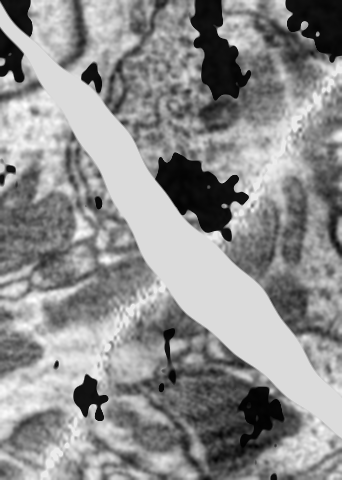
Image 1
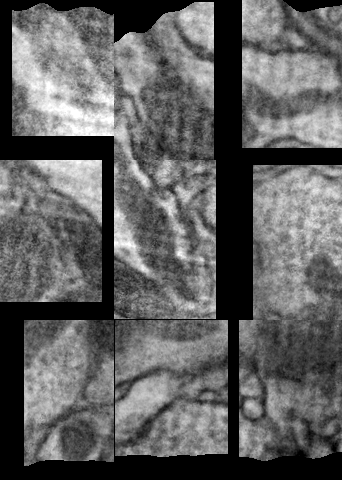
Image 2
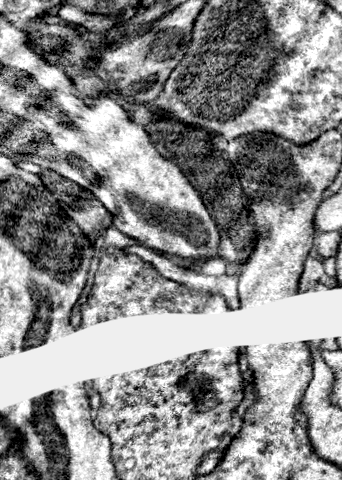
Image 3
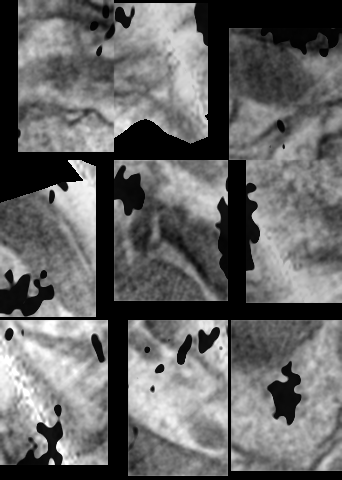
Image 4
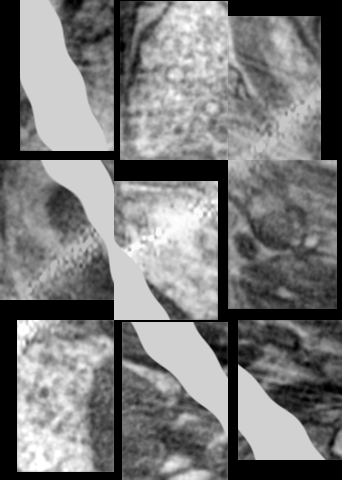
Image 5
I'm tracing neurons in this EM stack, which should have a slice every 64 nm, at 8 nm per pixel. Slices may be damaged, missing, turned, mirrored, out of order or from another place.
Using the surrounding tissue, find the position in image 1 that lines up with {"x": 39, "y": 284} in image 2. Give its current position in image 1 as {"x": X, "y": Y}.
{"x": 211, "y": 373}

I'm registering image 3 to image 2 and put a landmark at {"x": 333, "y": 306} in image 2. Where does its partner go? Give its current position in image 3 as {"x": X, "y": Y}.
{"x": 226, "y": 390}

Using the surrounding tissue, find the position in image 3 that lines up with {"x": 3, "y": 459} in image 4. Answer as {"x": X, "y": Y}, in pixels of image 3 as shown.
{"x": 60, "y": 170}

